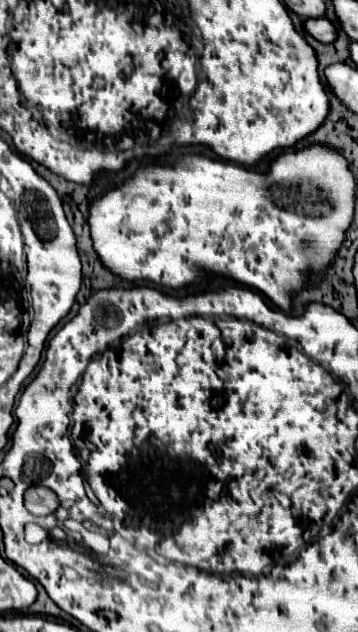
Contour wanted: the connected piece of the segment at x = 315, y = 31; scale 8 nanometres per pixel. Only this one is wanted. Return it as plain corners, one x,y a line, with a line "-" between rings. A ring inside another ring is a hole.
309,18
305,22
305,30
313,38
317,38
317,40
321,40
325,44
333,44
337,40
337,30
335,30
333,22
327,20
327,18

